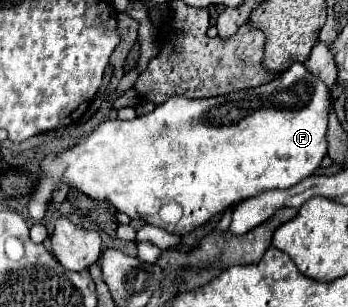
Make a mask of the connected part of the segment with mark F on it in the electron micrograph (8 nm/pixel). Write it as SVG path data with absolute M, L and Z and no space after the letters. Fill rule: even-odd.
M293 62L293 66L273 82L251 90L205 100L171 96L147 116L129 122L105 120L89 138L81 138L77 144L45 156L41 162L45 178L31 196L29 214L33 220L41 220L53 188L67 182L71 188L77 188L91 198L107 198L129 218L139 218L171 234L187 234L235 202L247 200L265 190L291 188L311 176L327 154L325 130L329 108L329 90L321 80L311 76L301 62Z

